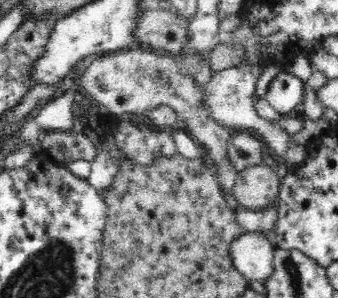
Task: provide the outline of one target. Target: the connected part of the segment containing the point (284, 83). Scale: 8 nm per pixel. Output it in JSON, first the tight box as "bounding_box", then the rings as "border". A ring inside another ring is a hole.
{"bounding_box":[265,72,305,113],"border":[[[283,72],[273,78],[269,92],[265,94],[265,104],[273,107],[277,112],[287,113],[301,104],[305,81]]]}

